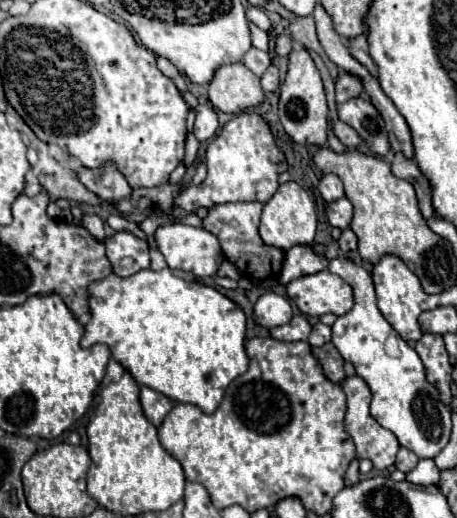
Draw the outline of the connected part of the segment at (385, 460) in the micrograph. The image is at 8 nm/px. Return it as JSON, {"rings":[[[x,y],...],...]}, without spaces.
{"rings":[[[353,375],[353,377],[347,377],[341,385],[343,393],[347,395],[347,415],[345,415],[345,431],[351,435],[353,443],[355,443],[355,457],[357,459],[369,459],[373,463],[375,469],[387,469],[395,463],[395,455],[399,451],[399,441],[397,437],[381,427],[369,413],[369,403],[371,403],[371,391],[367,387],[367,383],[359,377],[359,375]]]}

